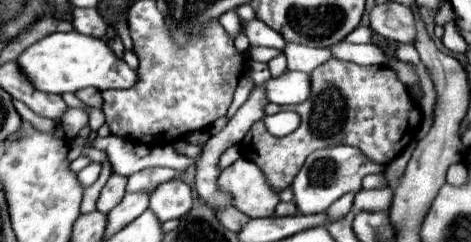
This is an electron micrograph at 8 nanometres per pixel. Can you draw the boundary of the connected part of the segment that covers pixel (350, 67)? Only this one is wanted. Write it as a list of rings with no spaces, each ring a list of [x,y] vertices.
[[[330,59],[312,71],[312,93],[304,103],[284,107],[270,103],[266,107],[266,115],[280,111],[296,111],[300,115],[302,121],[294,133],[274,137],[268,133],[264,121],[256,121],[256,125],[252,125],[246,133],[244,141],[240,141],[242,157],[254,161],[276,191],[288,187],[304,165],[306,157],[324,147],[342,143],[352,145],[370,161],[388,165],[416,139],[416,129],[422,121],[420,107],[414,103],[408,89],[396,79],[390,67],[364,67],[340,59]]]

